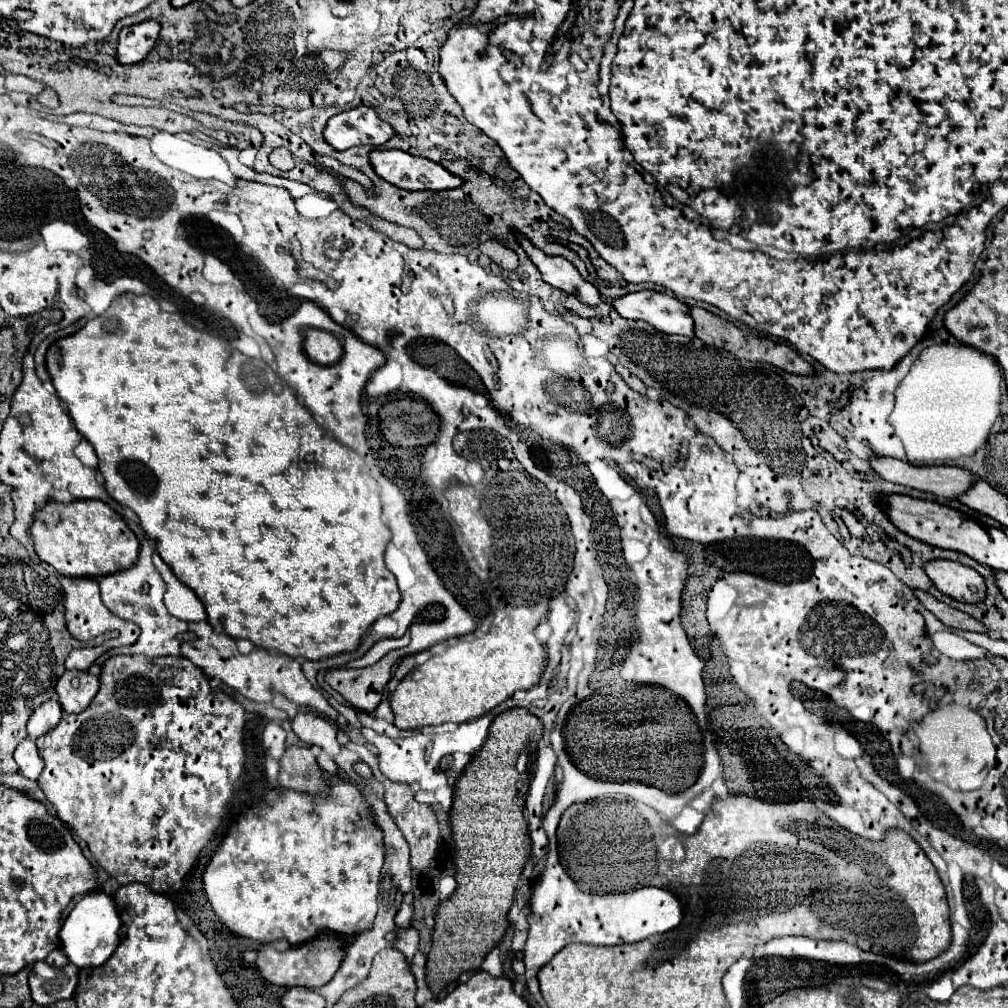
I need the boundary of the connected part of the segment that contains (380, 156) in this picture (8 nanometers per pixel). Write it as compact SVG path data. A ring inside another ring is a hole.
M372 150L370 162L378 176L404 190L452 190L460 188L464 180L448 172L438 162L422 156L412 156L404 150Z

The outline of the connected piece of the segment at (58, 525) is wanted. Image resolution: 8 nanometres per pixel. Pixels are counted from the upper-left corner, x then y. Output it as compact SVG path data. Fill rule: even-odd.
M74 500L70 504L48 502L36 512L30 528L36 554L58 574L68 578L104 578L134 566L140 542L126 522L100 500Z

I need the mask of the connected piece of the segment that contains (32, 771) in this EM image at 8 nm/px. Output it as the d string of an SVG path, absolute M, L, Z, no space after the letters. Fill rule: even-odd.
M30 738L22 740L16 746L14 760L16 760L18 768L20 768L20 774L30 778L30 780L36 780L40 776L42 768L44 768L44 762L42 762L42 758L38 754L38 748L36 748L36 744Z

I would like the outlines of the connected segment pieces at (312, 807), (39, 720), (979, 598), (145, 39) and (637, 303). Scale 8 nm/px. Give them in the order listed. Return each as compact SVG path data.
M330 776L332 788L326 796L294 790L276 792L272 806L241 814L228 827L218 852L204 872L204 890L228 930L260 944L286 938L292 946L304 944L324 932L354 936L368 930L378 910L378 882L384 862L382 832L374 822L370 806L354 784Z
M58 700L44 702L28 718L28 736L32 740L44 736L48 730L52 730L60 722L60 718L62 718L62 708L58 706Z
M934 560L926 564L926 574L934 586L952 596L954 600L966 604L980 604L986 600L986 582L972 568L952 562L952 560Z
M146 20L120 30L118 36L118 62L136 64L144 60L154 48L162 26L156 20Z
M642 290L618 298L614 308L622 318L642 320L658 332L694 338L694 318L690 308L676 298L658 294L654 290Z

